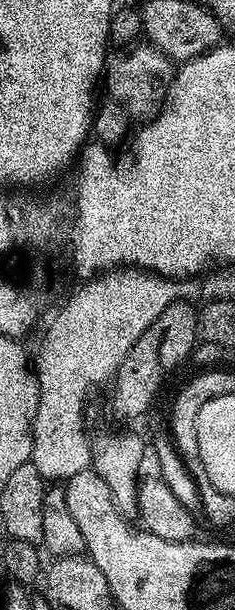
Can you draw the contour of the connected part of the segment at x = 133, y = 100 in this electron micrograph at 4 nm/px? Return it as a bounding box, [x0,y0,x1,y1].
[103,42,175,122]

